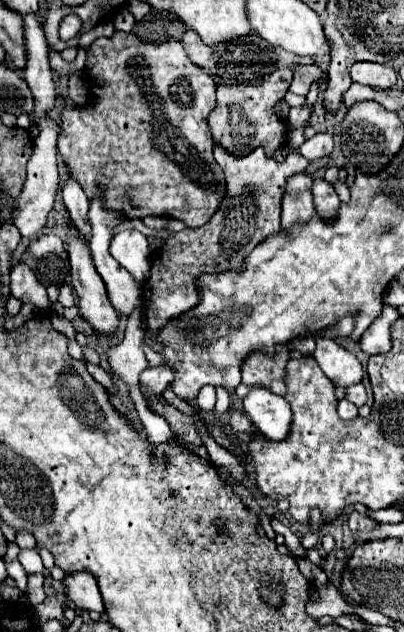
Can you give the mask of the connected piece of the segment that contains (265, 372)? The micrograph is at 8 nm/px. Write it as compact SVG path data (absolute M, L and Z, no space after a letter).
M279 344L279 348L275 348L275 354L265 354L261 350L251 352L241 366L243 380L237 386L235 394L239 398L245 398L249 388L261 386L261 388L271 390L273 394L285 396L287 390L285 390L283 376L285 376L287 362L289 362L289 350L283 344Z

